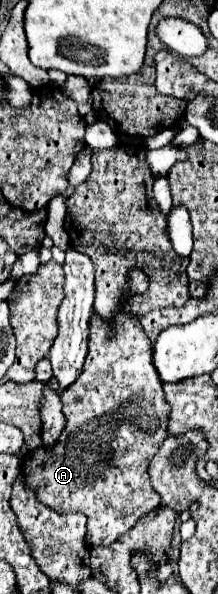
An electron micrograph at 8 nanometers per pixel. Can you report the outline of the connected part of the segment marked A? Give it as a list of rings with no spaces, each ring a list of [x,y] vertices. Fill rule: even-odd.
[[[118,310],[114,314],[114,324],[92,314],[84,368],[60,398],[66,428],[54,446],[40,446],[22,458],[22,474],[28,480],[28,488],[44,506],[58,514],[80,512],[88,518],[86,540],[90,546],[110,546],[120,534],[132,528],[140,516],[160,506],[160,494],[152,488],[146,468],[168,436],[170,406],[164,400],[160,376],[152,366],[152,342],[146,338],[136,314]]]

